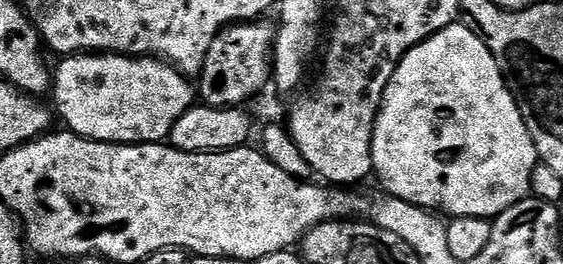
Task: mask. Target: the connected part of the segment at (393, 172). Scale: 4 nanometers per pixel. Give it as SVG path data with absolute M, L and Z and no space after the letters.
M465 24L445 26L439 34L433 34L428 40L424 40L418 46L405 54L399 61L396 72L392 72L392 80L388 88L382 94L382 106L378 109L378 119L374 125L372 136L372 152L374 161L374 174L382 181L382 186L387 195L399 198L408 204L418 206L422 210L437 212L450 218L488 218L495 219L508 208L512 208L523 198L530 194L530 181L535 166L539 165L538 153L534 147L532 136L520 116L520 108L492 56L488 52L485 42Z

